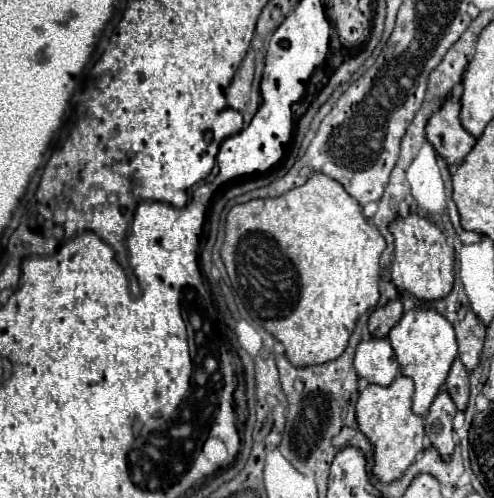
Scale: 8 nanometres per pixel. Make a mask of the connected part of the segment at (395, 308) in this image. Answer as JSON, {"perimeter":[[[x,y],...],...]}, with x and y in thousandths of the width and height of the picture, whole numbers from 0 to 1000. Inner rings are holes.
{"perimeter":[[[794,602],[773,618],[761,618],[745,643],[745,663],[757,679],[781,679],[789,659],[814,639],[818,622],[814,622],[814,606],[810,602]]]}

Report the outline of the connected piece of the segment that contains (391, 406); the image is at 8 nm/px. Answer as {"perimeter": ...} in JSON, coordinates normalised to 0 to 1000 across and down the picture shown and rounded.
{"perimeter":[[[806,755],[789,775],[749,771],[721,807],[721,843],[729,867],[757,896],[757,936],[753,952],[773,968],[798,968],[818,956],[826,936],[838,928],[842,912],[858,904],[858,843],[834,827],[838,771],[822,755]]]}

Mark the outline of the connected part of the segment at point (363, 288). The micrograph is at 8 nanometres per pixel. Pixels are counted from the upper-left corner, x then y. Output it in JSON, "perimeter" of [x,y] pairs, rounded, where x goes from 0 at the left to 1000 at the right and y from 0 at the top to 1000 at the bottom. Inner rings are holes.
{"perimeter":[[[640,345],[619,369],[571,394],[478,410],[457,434],[457,482],[445,510],[470,578],[494,606],[510,643],[575,691],[579,715],[595,735],[632,735],[680,723],[696,707],[721,659],[721,643],[745,618],[761,614],[769,598],[769,514],[777,502],[781,482],[765,458],[737,438],[733,414],[688,365]]]}

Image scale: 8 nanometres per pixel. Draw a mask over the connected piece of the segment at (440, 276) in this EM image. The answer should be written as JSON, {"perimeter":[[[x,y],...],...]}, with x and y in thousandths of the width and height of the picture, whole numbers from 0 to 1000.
{"perimeter":[[[826,430],[822,438],[802,438],[789,450],[798,470],[798,522],[789,538],[789,558],[806,582],[822,582],[850,602],[891,602],[911,590],[919,574],[919,498],[903,486],[899,466],[862,438]]]}

